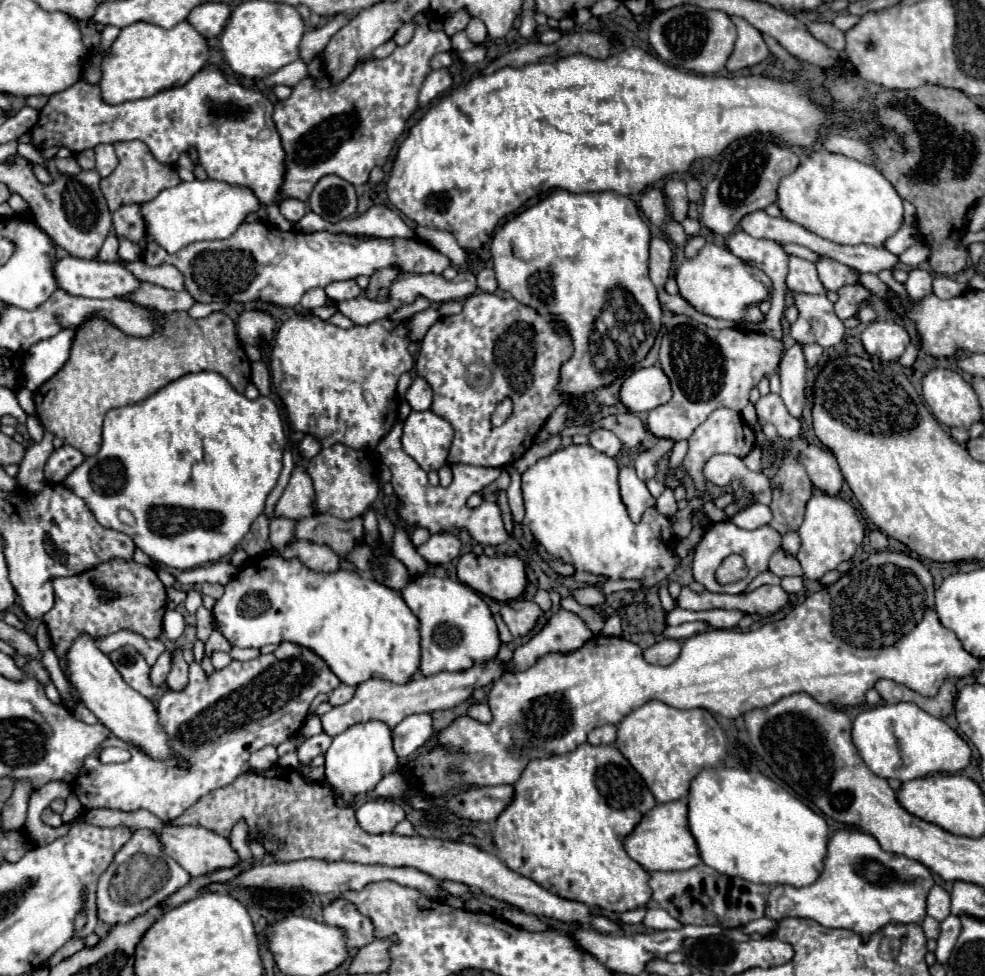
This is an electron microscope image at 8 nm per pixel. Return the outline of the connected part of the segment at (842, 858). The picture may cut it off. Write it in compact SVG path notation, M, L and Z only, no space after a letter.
M840 830L828 842L828 856L826 856L820 878L814 884L804 886L804 888L782 886L782 884L772 886L766 916L776 922L790 918L790 916L812 918L826 928L848 928L868 938L888 924L922 924L922 920L926 918L926 896L934 884L936 882L934 882L932 872L918 860L882 850L882 846L872 834Z

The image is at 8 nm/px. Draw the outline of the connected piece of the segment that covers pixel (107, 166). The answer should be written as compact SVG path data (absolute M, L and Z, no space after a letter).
M98 144L94 148L96 152L96 172L104 178L104 176L110 176L118 164L118 156L114 152L114 146L112 144Z

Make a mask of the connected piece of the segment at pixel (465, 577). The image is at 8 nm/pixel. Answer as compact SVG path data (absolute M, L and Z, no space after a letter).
M464 554L458 560L456 566L456 574L458 580L468 584L470 588L474 588L476 592L496 600L496 602L508 602L508 600L516 600L524 594L526 586L528 586L528 578L526 578L526 564L524 560L520 560L518 556L494 556L488 558L486 554L476 556L476 554Z

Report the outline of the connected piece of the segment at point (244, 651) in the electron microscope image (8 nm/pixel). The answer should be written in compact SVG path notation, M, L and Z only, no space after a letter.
M232 648L230 650L232 660L254 660L258 656L260 656L260 650L254 650L254 648Z

